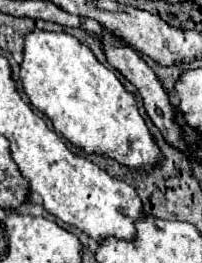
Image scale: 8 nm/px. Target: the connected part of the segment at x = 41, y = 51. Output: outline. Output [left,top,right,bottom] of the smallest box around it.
[19,29,161,169]

